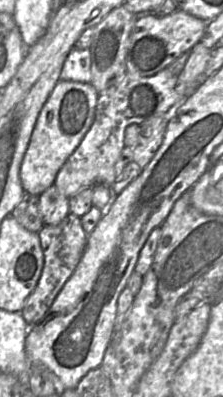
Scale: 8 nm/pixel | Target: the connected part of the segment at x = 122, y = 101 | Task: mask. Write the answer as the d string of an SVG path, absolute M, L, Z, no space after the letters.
M165 68L154 76L126 74L116 85L99 94L95 119L79 146L59 170L54 185L71 198L80 190L103 184L111 187L117 180L115 164L124 149L125 130L157 115L171 114L184 100L177 92L178 76Z

